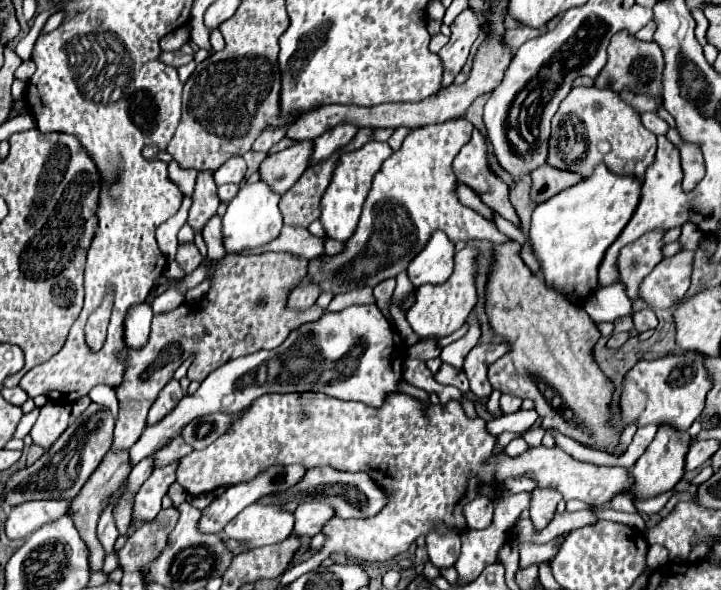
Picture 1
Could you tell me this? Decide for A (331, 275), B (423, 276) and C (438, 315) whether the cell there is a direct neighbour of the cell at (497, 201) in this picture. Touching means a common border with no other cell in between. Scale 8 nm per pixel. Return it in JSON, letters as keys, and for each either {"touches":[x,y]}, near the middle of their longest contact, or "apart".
{"A":{"touches":[458,152]},"B":"apart","C":"apart"}

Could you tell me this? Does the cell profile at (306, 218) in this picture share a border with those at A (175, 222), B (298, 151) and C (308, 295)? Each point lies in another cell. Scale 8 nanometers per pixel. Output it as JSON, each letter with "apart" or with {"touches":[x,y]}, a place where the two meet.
{"A":"apart","B":{"touches":[295,182]},"C":"apart"}

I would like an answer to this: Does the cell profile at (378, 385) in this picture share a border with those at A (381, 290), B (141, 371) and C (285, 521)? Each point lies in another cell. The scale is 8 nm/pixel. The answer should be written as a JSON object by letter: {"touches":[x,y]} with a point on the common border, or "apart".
{"A":{"touches":[384,316]},"B":{"touches":[264,348]},"C":"apart"}

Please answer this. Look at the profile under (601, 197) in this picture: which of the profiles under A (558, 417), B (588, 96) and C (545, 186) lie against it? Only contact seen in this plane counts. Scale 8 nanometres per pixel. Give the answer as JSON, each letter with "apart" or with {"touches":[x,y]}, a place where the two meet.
{"A":{"touches":[556,291]},"B":{"touches":[611,172]},"C":{"touches":[559,192]}}

